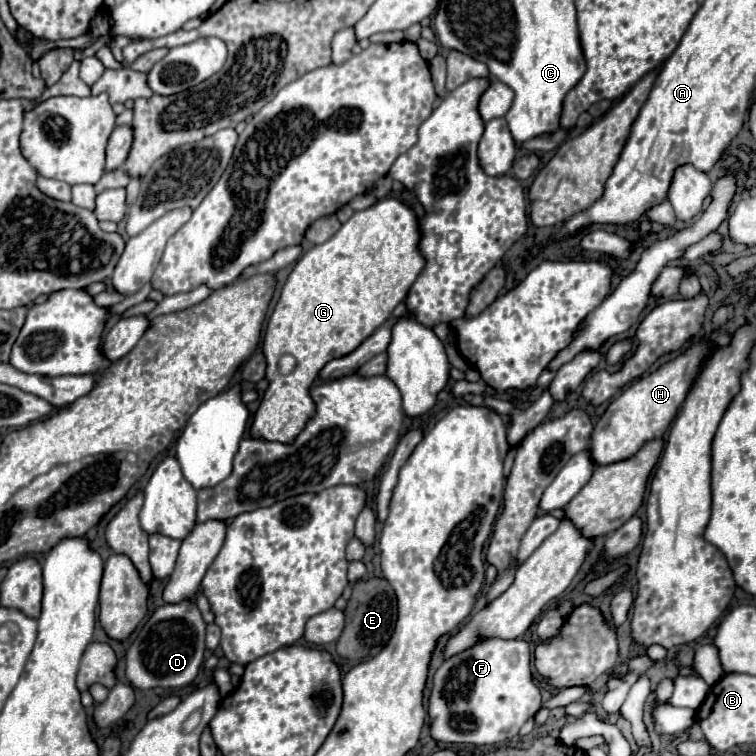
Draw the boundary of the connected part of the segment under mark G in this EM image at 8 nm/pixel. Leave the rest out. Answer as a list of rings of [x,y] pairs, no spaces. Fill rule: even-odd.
[[[385,197],[369,209],[355,211],[329,241],[299,257],[263,339],[269,387],[255,413],[253,437],[281,443],[295,439],[315,413],[309,387],[321,367],[357,349],[407,297],[425,267],[425,257],[417,247],[419,241],[421,229],[413,209],[397,197]]]

